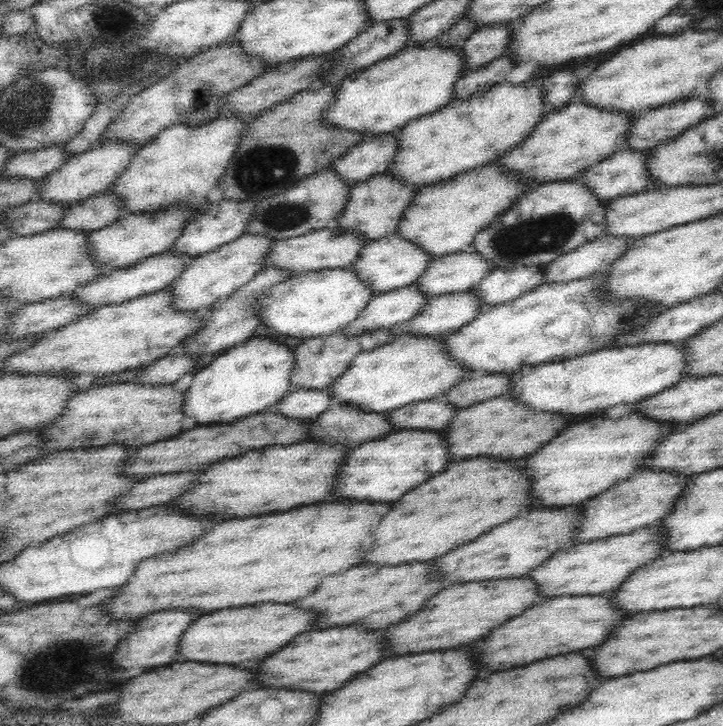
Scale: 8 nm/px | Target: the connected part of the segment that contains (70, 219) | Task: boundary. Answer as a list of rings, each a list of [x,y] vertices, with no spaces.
[[[101,193],[74,203],[58,228],[74,231],[96,231],[124,217],[122,199],[114,193]]]

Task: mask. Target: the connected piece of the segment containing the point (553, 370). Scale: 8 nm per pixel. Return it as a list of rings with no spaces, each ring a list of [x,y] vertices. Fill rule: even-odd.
[[[652,342],[634,346],[602,349],[557,363],[528,367],[512,374],[510,397],[538,411],[566,415],[605,411],[618,404],[634,406],[687,379],[684,342]]]

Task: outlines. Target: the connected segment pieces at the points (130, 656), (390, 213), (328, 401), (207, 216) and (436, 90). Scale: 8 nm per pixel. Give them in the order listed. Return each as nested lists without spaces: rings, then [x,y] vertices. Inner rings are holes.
[[[160,610],[144,617],[138,622],[136,632],[130,632],[130,636],[122,638],[118,644],[118,650],[110,656],[114,658],[114,665],[120,668],[149,668],[155,669],[170,665],[177,660],[178,648],[182,634],[186,628],[190,628],[192,622],[196,622],[204,612],[200,610]]]
[[[392,173],[370,177],[368,180],[355,184],[348,194],[348,204],[346,204],[344,212],[334,220],[336,223],[334,229],[346,231],[346,233],[360,233],[372,241],[394,234],[402,220],[404,210],[408,206],[412,206],[421,187],[406,183],[398,177],[394,177]]]
[[[298,389],[292,390],[278,404],[272,412],[282,413],[292,419],[314,419],[334,404],[332,393],[326,389]]]
[[[223,198],[219,202],[208,203],[204,213],[186,224],[180,238],[174,240],[174,246],[170,246],[168,251],[192,255],[192,258],[212,252],[244,235],[246,226],[250,224],[250,220],[254,216],[254,210],[256,210],[256,201],[231,201]]]
[[[438,43],[408,45],[394,56],[385,58],[369,67],[350,73],[340,84],[336,92],[334,105],[324,112],[324,123],[342,127],[342,129],[358,131],[367,139],[384,133],[396,133],[409,122],[418,120],[424,115],[432,114],[446,107],[454,94],[456,80],[466,74],[466,61],[456,47],[442,47]]]

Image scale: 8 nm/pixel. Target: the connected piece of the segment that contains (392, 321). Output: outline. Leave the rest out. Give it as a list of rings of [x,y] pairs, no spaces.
[[[414,283],[407,287],[380,293],[368,302],[363,314],[340,333],[356,336],[362,332],[372,332],[377,328],[392,328],[399,323],[412,321],[433,300],[432,295],[420,291]]]

